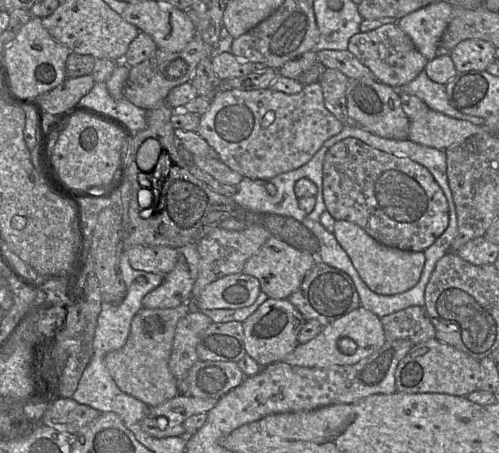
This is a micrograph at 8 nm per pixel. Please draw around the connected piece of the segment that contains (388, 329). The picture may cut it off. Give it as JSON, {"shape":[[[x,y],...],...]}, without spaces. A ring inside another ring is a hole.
{"shape":[[[410,306],[381,317],[386,340],[407,339],[414,345],[435,338],[435,328],[424,307]]]}

